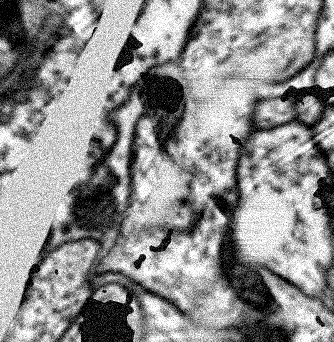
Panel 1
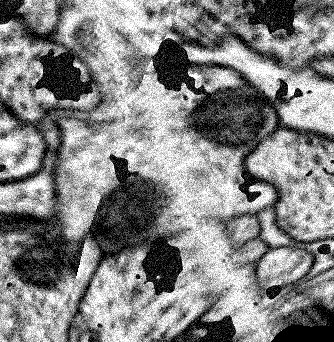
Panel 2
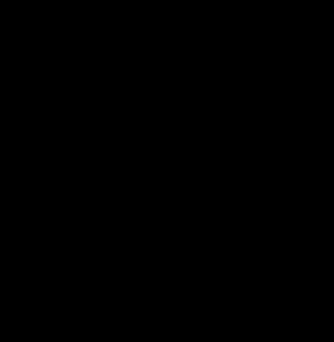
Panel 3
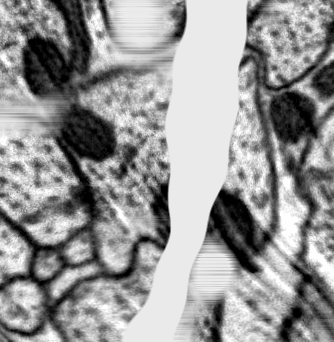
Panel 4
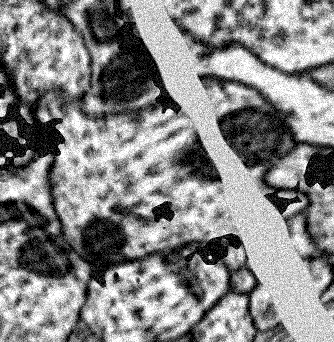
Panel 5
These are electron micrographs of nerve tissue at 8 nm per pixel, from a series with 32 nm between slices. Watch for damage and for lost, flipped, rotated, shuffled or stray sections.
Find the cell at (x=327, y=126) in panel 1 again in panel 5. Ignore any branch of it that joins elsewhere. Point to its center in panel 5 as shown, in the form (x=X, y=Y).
(x=230, y=328)

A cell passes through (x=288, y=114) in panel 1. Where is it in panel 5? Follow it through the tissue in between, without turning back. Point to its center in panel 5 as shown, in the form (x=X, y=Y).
(x=233, y=256)

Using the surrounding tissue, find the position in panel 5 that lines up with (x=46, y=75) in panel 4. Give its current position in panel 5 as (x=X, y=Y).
(x=49, y=258)

